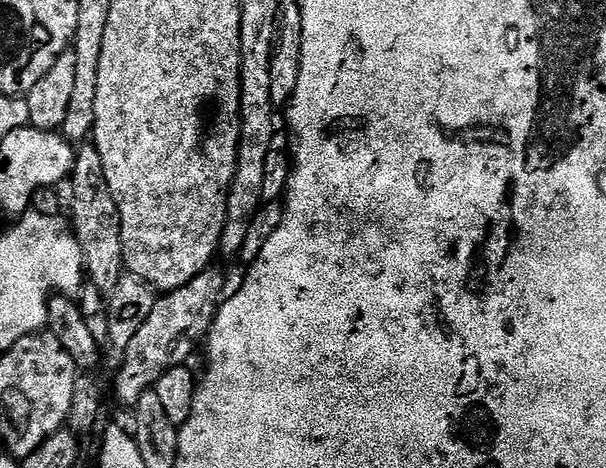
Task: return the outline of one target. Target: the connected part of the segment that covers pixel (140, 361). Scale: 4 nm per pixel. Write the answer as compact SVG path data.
M209 269L192 279L176 291L164 293L157 298L150 317L142 325L130 342L125 353L125 361L118 370L116 395L122 402L135 405L172 367L179 367L189 362L188 358L196 351L196 346L209 338L216 322L220 294L224 291L224 279Z

